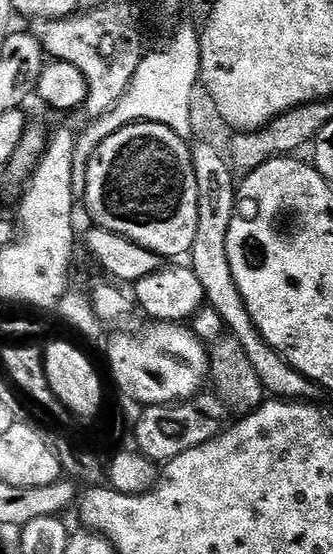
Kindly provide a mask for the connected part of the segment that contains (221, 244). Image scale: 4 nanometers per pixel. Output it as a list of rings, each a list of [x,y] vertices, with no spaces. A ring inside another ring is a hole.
[[[200,140],[197,146],[191,147],[192,163],[198,180],[198,233],[194,235],[194,244],[190,255],[190,265],[194,276],[202,283],[207,305],[213,306],[222,316],[225,327],[241,342],[250,363],[257,372],[258,380],[269,395],[280,400],[304,400],[314,390],[313,383],[293,368],[280,353],[265,342],[264,337],[252,322],[250,312],[238,292],[238,284],[234,280],[234,272],[230,272],[230,260],[226,252],[226,240],[230,232],[230,220],[236,211],[237,179],[229,159],[220,155],[211,141]]]

